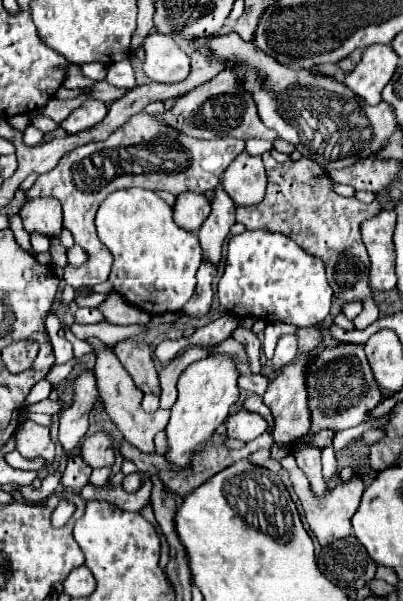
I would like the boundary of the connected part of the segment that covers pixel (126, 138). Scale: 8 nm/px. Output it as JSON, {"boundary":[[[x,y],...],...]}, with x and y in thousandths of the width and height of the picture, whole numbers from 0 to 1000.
{"boundary":[[[345,188],[261,235],[221,238],[166,255],[132,285],[97,291],[87,308],[67,318],[67,328],[141,328],[156,341],[161,378],[181,388],[186,404],[221,421],[221,434],[191,448],[166,444],[156,464],[171,474],[196,478],[211,471],[241,474],[270,461],[275,421],[246,401],[236,384],[236,354],[270,321],[320,311],[375,318],[409,314],[429,324],[444,324],[454,318],[514,321],[538,314],[558,281],[603,248],[608,238],[598,231],[474,231],[454,221],[439,221],[434,215],[419,215],[414,208],[390,208],[390,201],[380,201],[380,191]]]}

